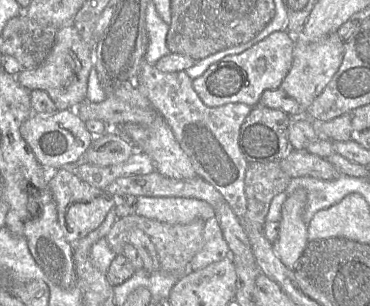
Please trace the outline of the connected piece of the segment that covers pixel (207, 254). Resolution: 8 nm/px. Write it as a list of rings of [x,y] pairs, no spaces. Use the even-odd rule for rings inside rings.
[[[214,216],[205,220],[203,247],[191,260],[190,271],[202,269],[227,256],[230,256],[229,247],[217,218]]]

